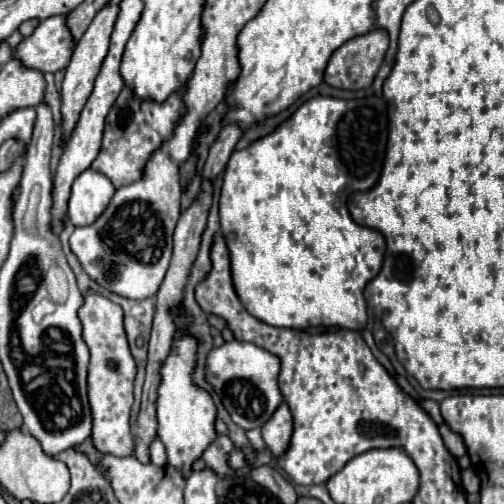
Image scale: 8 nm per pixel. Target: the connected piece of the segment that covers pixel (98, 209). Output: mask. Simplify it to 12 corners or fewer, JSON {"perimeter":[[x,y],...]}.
{"perimeter":[[87,169],[71,189],[69,221],[91,225],[115,193],[105,175]]}

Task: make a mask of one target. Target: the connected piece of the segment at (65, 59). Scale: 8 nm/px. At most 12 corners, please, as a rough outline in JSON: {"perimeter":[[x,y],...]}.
{"perimeter":[[65,15],[49,17],[13,57],[27,69],[55,73],[73,55]]}

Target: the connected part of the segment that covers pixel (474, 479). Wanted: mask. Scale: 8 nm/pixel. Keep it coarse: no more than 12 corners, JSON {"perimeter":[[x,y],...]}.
{"perimeter":[[463,469],[461,479],[467,493],[479,493],[479,477]]}

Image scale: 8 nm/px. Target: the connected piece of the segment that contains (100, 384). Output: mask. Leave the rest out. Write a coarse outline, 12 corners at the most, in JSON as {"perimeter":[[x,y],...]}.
{"perimeter":[[87,293],[89,403],[101,453],[133,453],[137,373],[123,311]]}

